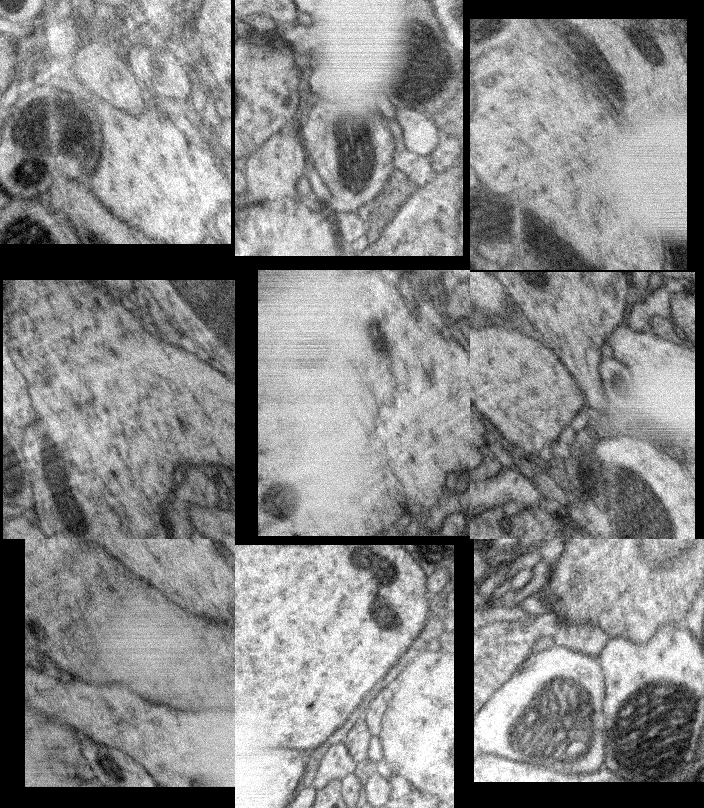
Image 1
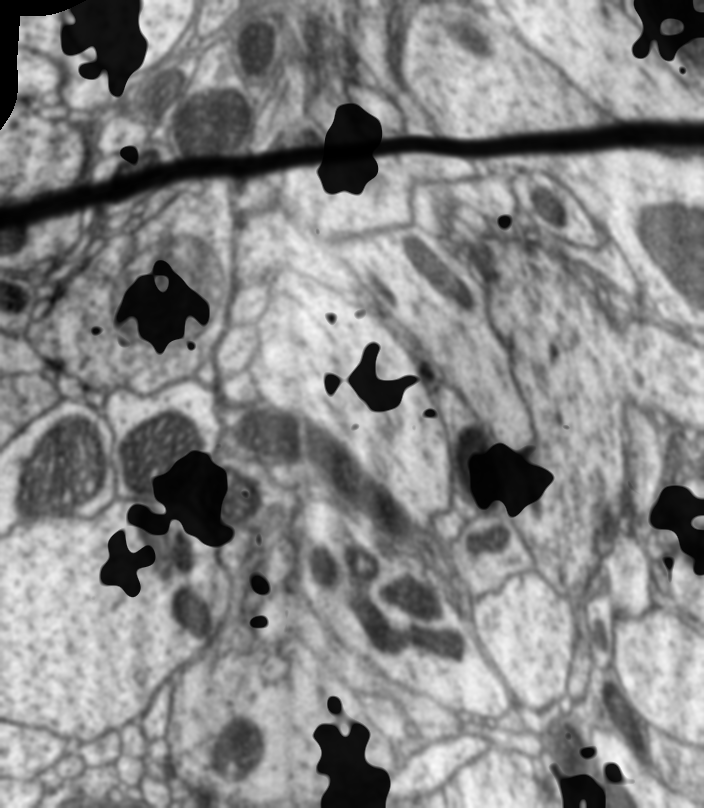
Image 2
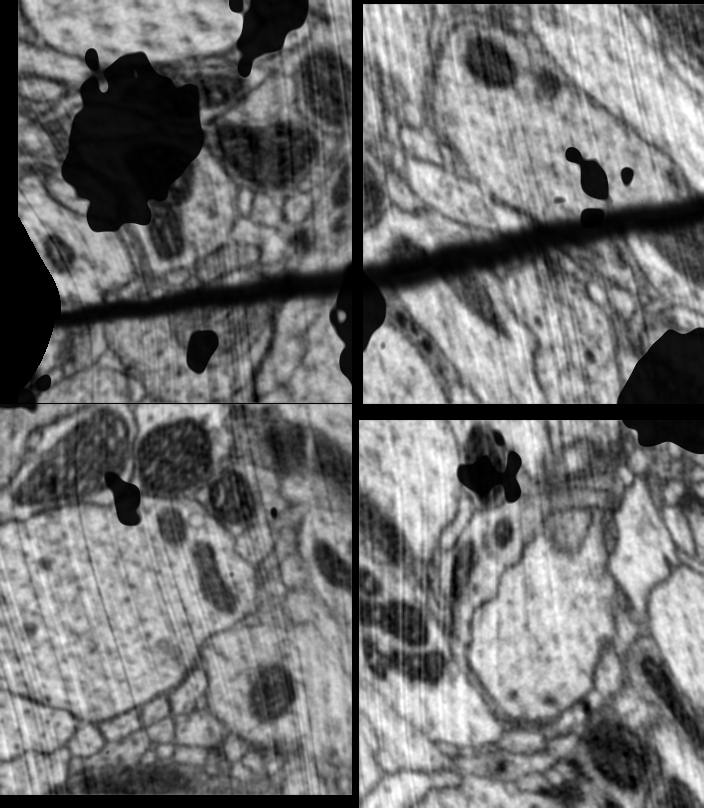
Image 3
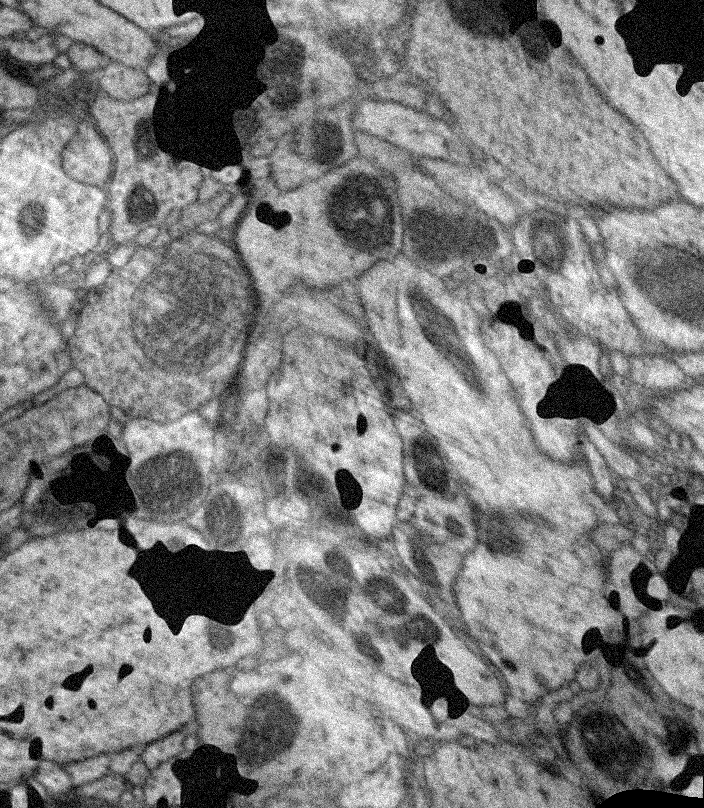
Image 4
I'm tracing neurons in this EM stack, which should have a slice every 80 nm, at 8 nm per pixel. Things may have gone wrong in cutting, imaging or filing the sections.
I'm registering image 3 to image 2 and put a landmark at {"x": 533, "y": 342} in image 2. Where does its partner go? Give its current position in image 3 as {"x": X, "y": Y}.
{"x": 544, "y": 334}

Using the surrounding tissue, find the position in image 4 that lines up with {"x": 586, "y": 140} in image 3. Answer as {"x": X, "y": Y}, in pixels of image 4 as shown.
{"x": 570, "y": 102}

